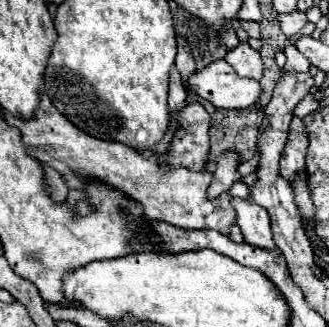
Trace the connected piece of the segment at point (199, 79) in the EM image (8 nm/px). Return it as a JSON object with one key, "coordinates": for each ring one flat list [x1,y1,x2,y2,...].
{"coordinates":[[213,61,187,79,187,89,221,109,247,109,259,101,261,87,253,79,239,77,227,61]]}

